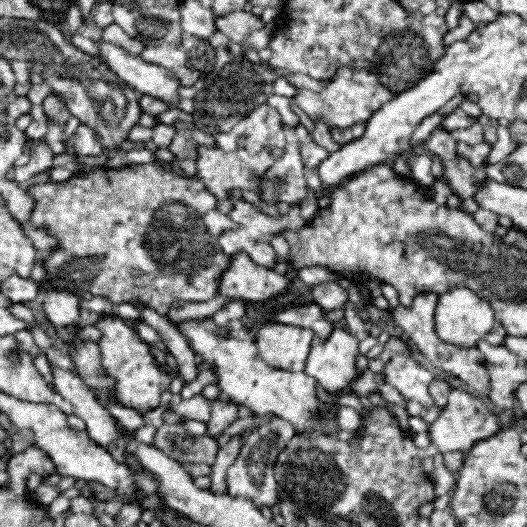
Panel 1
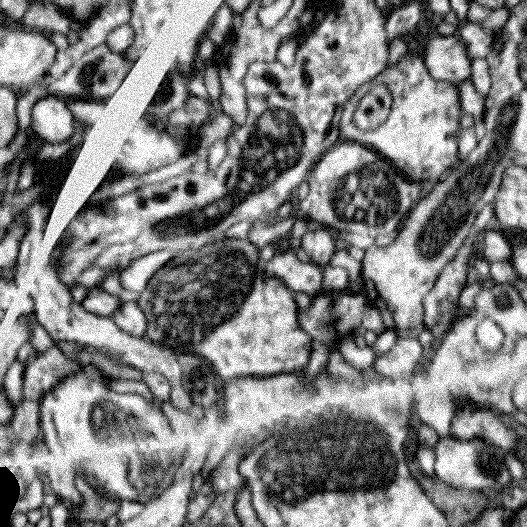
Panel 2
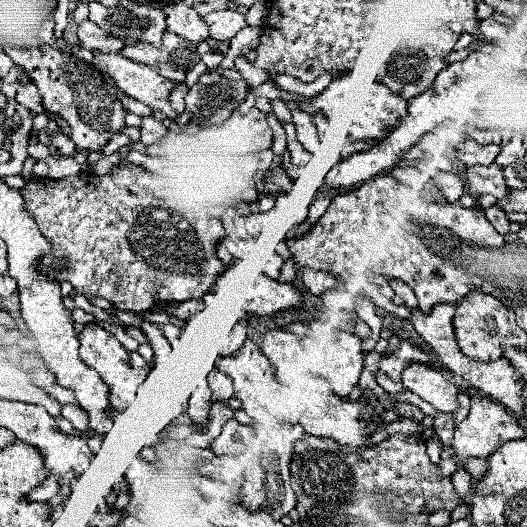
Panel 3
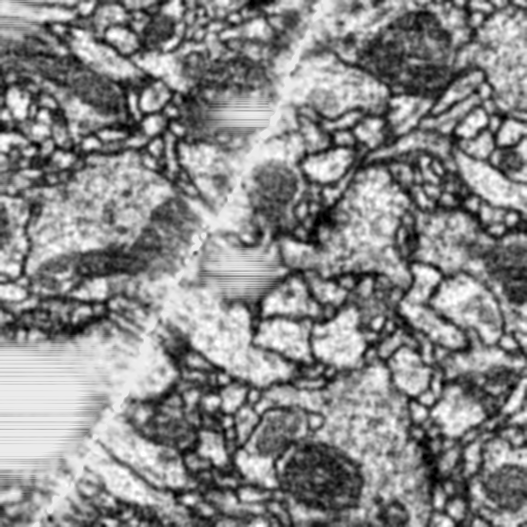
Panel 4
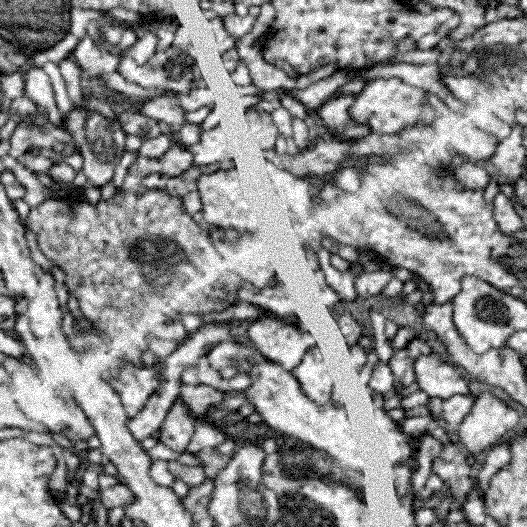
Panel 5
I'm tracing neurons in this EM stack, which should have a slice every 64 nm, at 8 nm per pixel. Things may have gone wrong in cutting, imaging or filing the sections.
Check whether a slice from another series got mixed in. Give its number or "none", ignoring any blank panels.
2

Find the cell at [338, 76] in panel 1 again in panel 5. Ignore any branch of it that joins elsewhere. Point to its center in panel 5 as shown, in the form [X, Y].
[387, 105]

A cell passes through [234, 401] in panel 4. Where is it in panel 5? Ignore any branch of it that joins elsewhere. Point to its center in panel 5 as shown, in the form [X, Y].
[206, 436]

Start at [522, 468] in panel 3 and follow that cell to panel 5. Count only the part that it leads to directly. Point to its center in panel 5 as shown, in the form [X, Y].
[515, 502]

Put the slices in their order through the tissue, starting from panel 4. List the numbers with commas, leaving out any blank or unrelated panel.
4, 1, 3, 5

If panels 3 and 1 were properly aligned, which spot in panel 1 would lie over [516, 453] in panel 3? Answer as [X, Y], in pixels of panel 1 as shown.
[497, 449]

